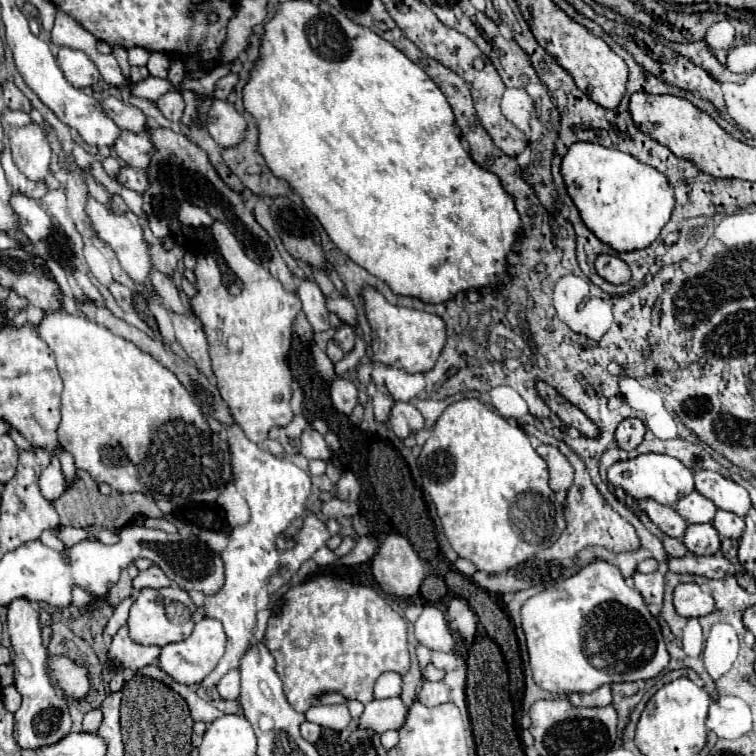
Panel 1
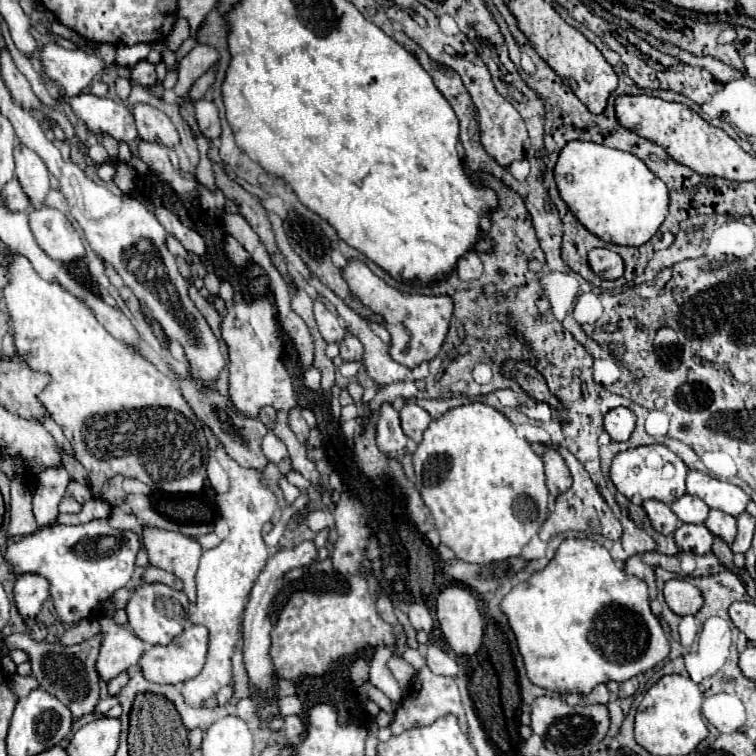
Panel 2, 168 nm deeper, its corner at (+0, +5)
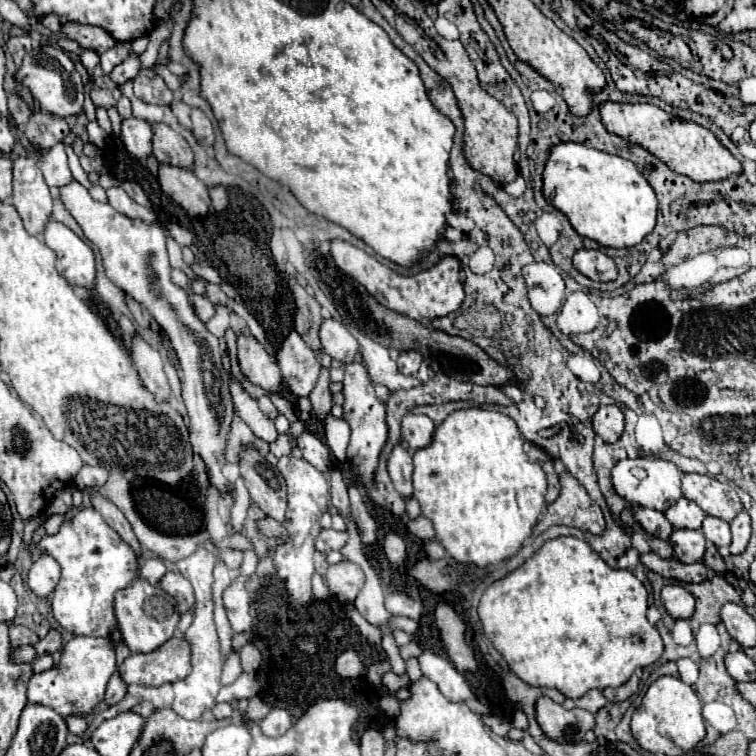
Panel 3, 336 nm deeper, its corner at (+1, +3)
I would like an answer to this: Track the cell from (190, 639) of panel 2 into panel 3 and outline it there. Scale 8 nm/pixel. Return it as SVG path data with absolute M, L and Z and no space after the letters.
M172 637L152 653L132 653L118 667L118 673L126 685L136 683L136 685L144 685L144 687L160 687L164 683L174 683L174 681L186 677L186 673L190 673L190 643L186 639Z

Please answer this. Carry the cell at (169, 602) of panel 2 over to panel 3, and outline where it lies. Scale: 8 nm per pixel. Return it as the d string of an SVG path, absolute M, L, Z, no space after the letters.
M140 577L134 579L130 587L120 589L114 595L114 615L118 621L118 629L122 633L122 639L132 653L150 653L158 649L174 635L180 619L174 599L168 593L164 593L160 587L154 587Z

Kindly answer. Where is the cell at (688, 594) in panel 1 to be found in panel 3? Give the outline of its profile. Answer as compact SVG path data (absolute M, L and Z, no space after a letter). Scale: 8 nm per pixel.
M666 585L660 599L672 619L690 619L694 613L694 597L680 585Z

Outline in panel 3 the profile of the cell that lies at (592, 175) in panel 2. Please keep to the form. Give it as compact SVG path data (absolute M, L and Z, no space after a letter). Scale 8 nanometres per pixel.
M556 143L550 147L542 173L544 199L562 211L574 231L598 241L602 247L638 245L656 225L658 201L650 183L632 161L580 143Z

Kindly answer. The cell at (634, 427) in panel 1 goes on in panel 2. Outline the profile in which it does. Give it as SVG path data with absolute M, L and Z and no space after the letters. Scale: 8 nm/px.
M627 407L611 409L605 415L605 431L611 435L613 441L627 441L635 429L635 413Z

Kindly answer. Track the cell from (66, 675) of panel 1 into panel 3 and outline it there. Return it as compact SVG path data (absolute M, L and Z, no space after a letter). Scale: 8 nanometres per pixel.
M68 717L66 719L66 725L68 725L68 731L72 735L82 735L86 731L86 719L84 717Z

